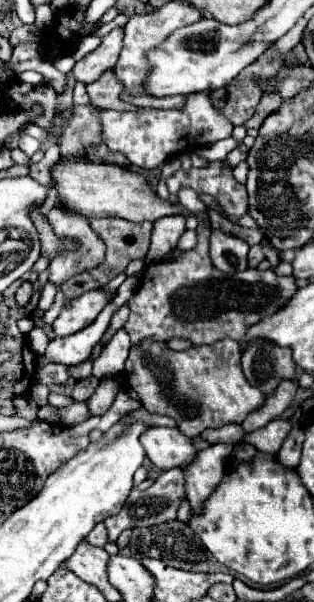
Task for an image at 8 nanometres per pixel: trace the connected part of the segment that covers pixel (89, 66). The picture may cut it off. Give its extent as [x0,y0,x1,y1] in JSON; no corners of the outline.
[72,27,124,83]

